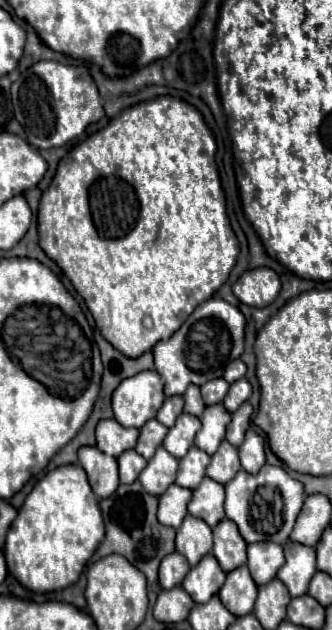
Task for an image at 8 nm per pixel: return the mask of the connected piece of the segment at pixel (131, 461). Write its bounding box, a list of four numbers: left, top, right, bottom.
[118,450,146,484]

